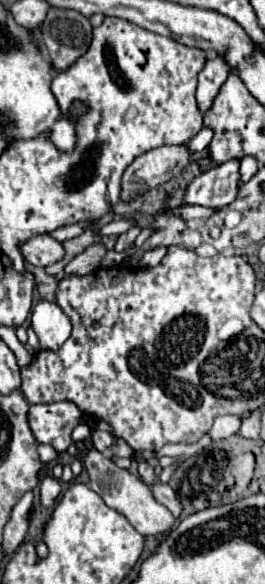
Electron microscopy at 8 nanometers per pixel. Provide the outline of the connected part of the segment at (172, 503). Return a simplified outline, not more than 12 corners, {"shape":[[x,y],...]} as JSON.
{"shape":[[159,479],[151,485],[153,497],[175,517],[181,503],[173,489]]}

